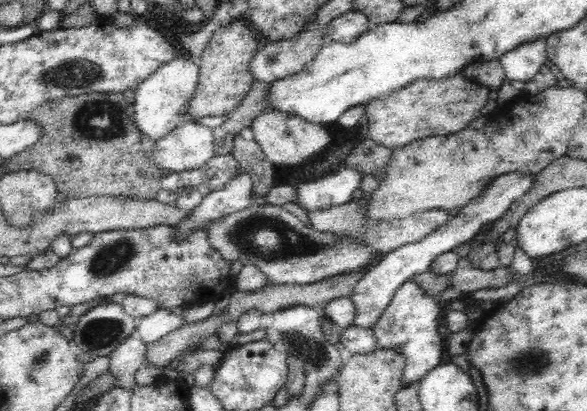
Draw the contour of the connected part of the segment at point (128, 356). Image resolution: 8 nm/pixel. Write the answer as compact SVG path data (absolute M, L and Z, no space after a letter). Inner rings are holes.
M137 331L132 332L109 355L110 373L115 377L117 387L122 389L134 389L136 387L136 371L144 363L146 345L141 340Z

